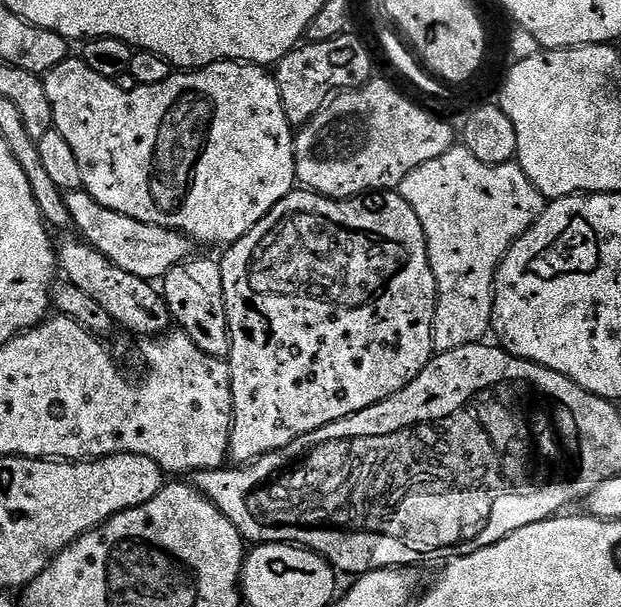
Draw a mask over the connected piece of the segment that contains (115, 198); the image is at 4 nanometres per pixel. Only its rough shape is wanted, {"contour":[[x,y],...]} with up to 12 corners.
{"contour":[[264,67],[43,79],[99,206],[201,244],[297,184]]}

